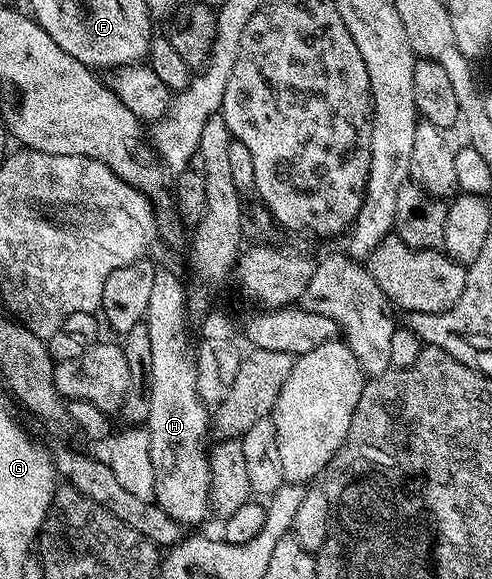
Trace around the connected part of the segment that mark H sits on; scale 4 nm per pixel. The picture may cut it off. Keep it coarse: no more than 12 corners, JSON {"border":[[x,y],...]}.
{"border":[[164,268],[151,339],[155,501],[210,517],[211,410],[197,387],[187,286]]}

